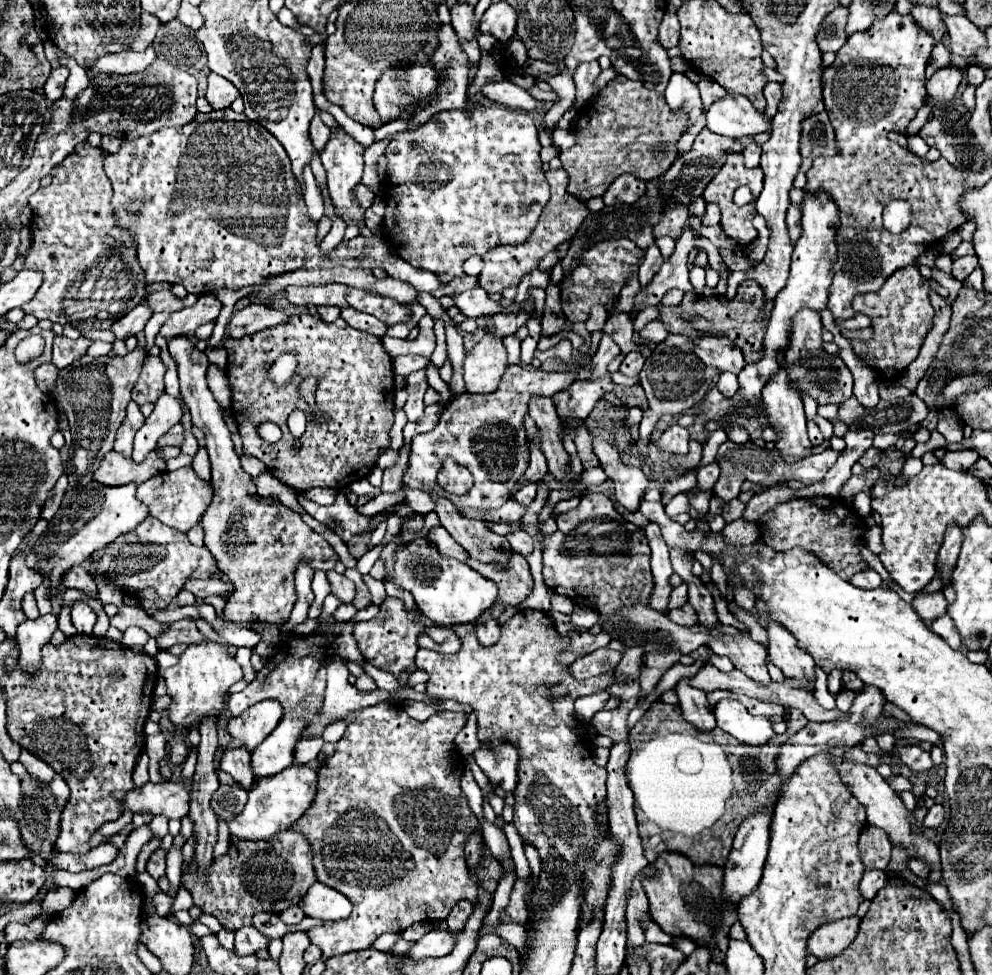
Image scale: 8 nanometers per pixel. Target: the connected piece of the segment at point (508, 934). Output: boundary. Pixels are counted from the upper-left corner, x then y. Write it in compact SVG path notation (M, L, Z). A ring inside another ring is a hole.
M485 924L481 928L481 934L497 934L511 942L517 950L523 948L523 926L517 924Z

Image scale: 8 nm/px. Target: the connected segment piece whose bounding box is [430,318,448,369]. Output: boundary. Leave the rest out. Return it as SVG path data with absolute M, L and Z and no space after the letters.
M437 318L437 320L435 320L435 337L436 337L436 347L430 358L430 361L438 369L440 369L448 359L445 324L441 322L441 318Z

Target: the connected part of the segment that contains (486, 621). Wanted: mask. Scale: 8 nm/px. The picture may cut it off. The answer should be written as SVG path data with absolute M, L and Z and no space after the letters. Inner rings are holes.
M485 610L483 616L479 616L477 620L477 636L481 644L495 644L495 640L499 640L501 634L501 626L497 624L497 620L491 614L493 610Z

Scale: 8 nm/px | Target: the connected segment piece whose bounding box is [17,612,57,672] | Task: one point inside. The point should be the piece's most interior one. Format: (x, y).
(32, 634)

